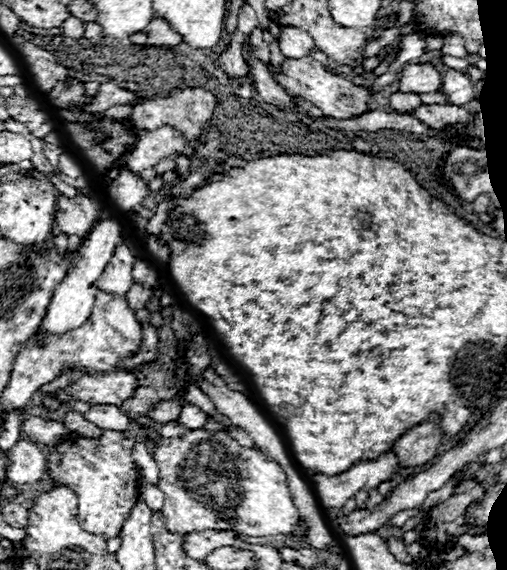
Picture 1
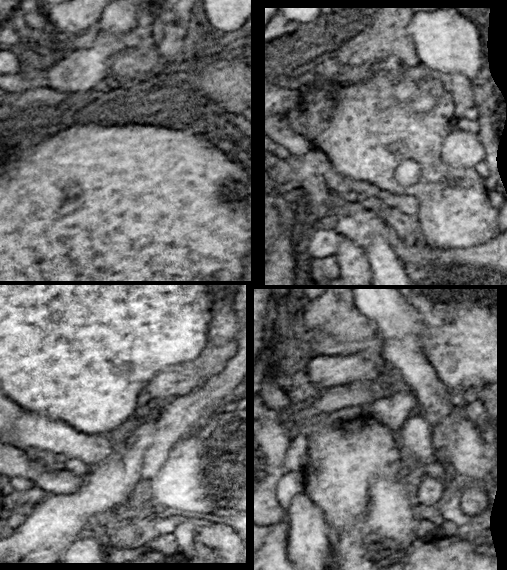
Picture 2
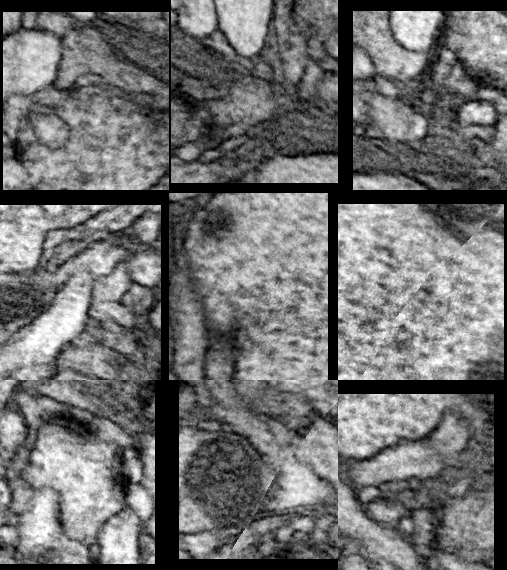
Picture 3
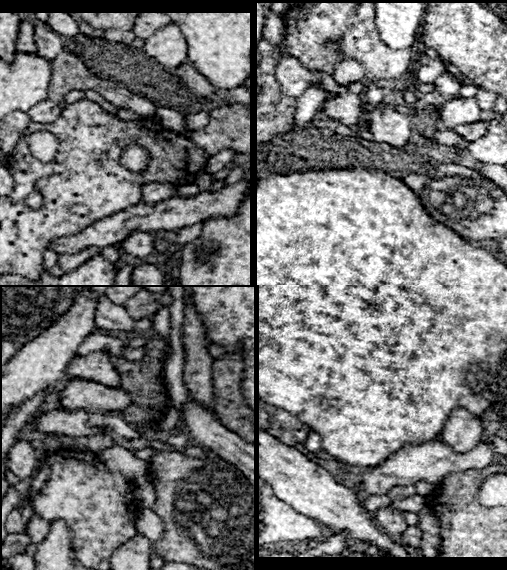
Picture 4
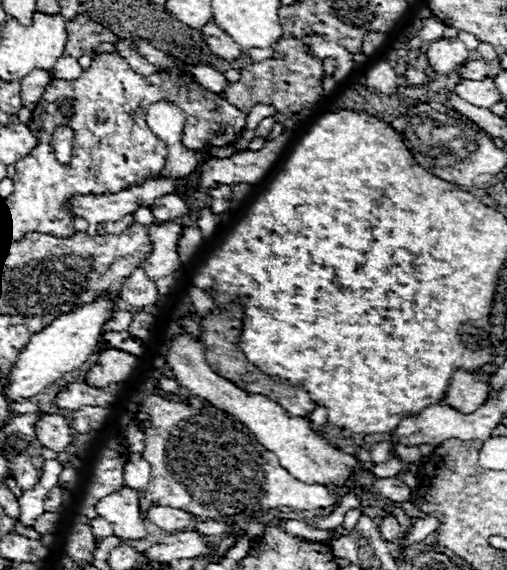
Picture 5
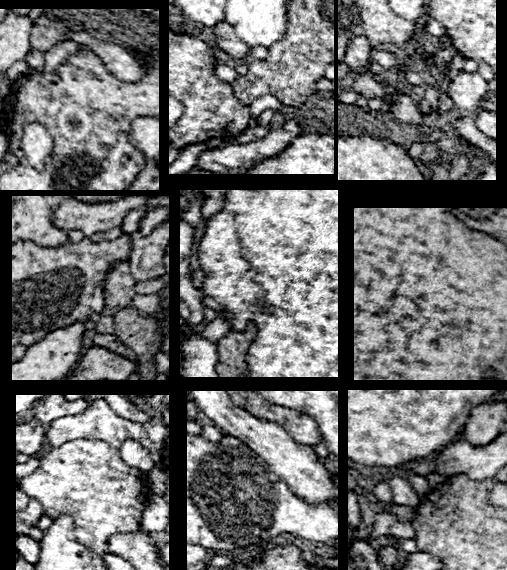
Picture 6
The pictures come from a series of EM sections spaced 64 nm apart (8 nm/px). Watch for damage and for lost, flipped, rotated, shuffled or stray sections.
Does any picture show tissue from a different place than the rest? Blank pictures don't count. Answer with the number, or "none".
none

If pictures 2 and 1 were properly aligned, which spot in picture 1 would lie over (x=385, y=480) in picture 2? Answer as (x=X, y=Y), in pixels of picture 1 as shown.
(x=60, y=500)

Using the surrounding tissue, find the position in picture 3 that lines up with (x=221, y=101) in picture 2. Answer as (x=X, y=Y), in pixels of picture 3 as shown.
(x=250, y=124)

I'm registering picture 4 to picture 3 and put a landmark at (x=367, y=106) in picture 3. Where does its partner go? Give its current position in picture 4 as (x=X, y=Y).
(x=354, y=108)

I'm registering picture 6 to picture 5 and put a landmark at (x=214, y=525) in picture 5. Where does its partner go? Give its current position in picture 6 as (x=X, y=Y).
(x=230, y=560)

